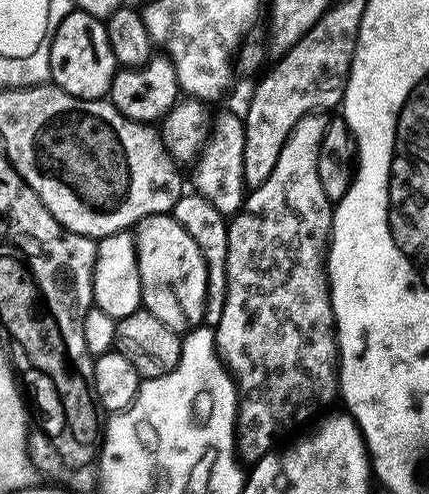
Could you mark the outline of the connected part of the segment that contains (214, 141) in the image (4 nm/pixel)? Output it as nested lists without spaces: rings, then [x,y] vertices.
[[[224,111],[210,123],[210,130],[199,149],[195,160],[196,172],[192,175],[195,194],[206,197],[214,209],[218,209],[225,217],[231,217],[241,210],[246,198],[244,185],[244,120],[232,111]]]

